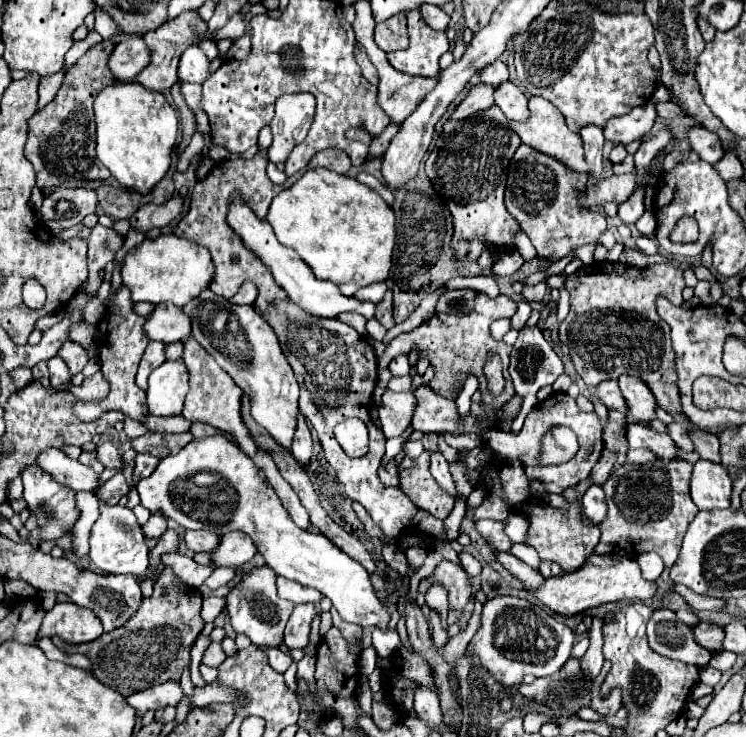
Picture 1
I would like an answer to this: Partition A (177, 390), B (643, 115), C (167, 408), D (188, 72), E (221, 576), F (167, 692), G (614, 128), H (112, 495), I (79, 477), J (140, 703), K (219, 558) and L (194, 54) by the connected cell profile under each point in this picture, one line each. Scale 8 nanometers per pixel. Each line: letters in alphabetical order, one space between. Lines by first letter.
A C
B G
D L
E
F J
H
I
K

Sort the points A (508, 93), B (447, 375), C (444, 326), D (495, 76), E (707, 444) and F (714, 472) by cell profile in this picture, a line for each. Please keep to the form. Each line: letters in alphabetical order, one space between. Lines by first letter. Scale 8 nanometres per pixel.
A
B C
D
E
F

